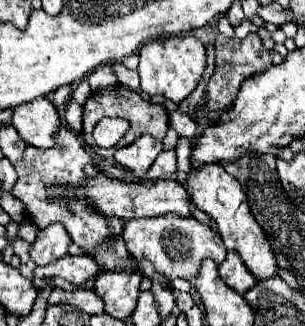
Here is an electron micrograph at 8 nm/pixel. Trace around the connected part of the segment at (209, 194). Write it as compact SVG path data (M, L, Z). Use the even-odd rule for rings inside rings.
M204 164L204 166L192 168L188 172L188 178L186 178L184 186L190 192L194 206L200 208L202 212L206 212L216 222L216 228L218 228L218 232L220 232L220 236L224 240L224 246L228 250L236 250L242 256L242 260L248 266L248 270L258 280L266 280L266 278L276 276L278 264L276 264L276 258L272 254L272 248L270 248L262 228L258 226L258 222L254 220L254 216L250 212L250 204L248 204L248 198L246 198L244 190L242 190L240 182L232 174L228 174L224 170L224 166L220 166L220 164Z

